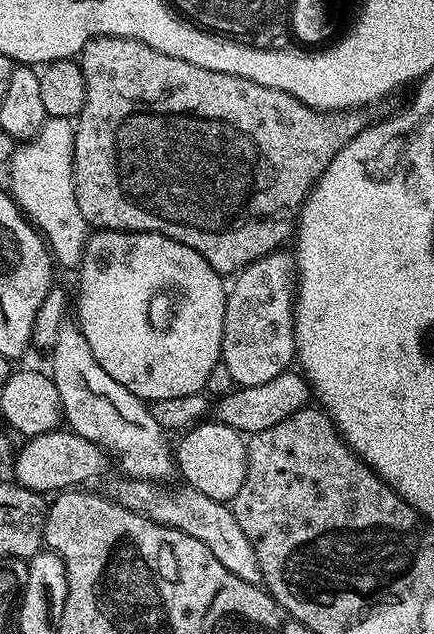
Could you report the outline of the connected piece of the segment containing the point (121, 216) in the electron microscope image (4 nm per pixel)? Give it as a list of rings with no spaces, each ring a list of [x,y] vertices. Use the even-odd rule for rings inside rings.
[[[100,35],[91,41],[87,41],[87,45],[83,45],[79,62],[83,69],[83,81],[87,81],[87,101],[83,101],[83,109],[81,114],[76,116],[74,133],[74,159],[73,159],[73,179],[75,198],[79,203],[79,210],[86,219],[88,226],[93,229],[102,231],[154,231],[157,235],[163,237],[171,237],[175,241],[179,241],[183,245],[187,245],[187,249],[195,249],[195,253],[199,253],[203,257],[203,261],[207,261],[207,265],[211,265],[211,269],[215,269],[217,274],[222,277],[236,276],[237,272],[246,267],[247,264],[253,263],[256,259],[262,259],[264,255],[268,255],[271,251],[276,251],[282,245],[294,238],[295,224],[299,219],[299,212],[305,203],[305,196],[317,183],[317,178],[327,169],[327,165],[339,153],[339,149],[343,149],[351,140],[357,136],[360,131],[364,131],[370,126],[369,111],[365,109],[350,109],[347,111],[316,111],[313,107],[307,106],[303,101],[299,101],[291,93],[283,93],[279,89],[271,89],[263,85],[255,85],[255,81],[247,81],[243,77],[235,77],[227,73],[215,73],[211,69],[199,69],[199,65],[191,65],[191,61],[179,61],[179,57],[167,57],[163,53],[159,53],[157,49],[151,49],[143,41],[138,39],[128,39],[127,37],[119,37],[118,35]]]

